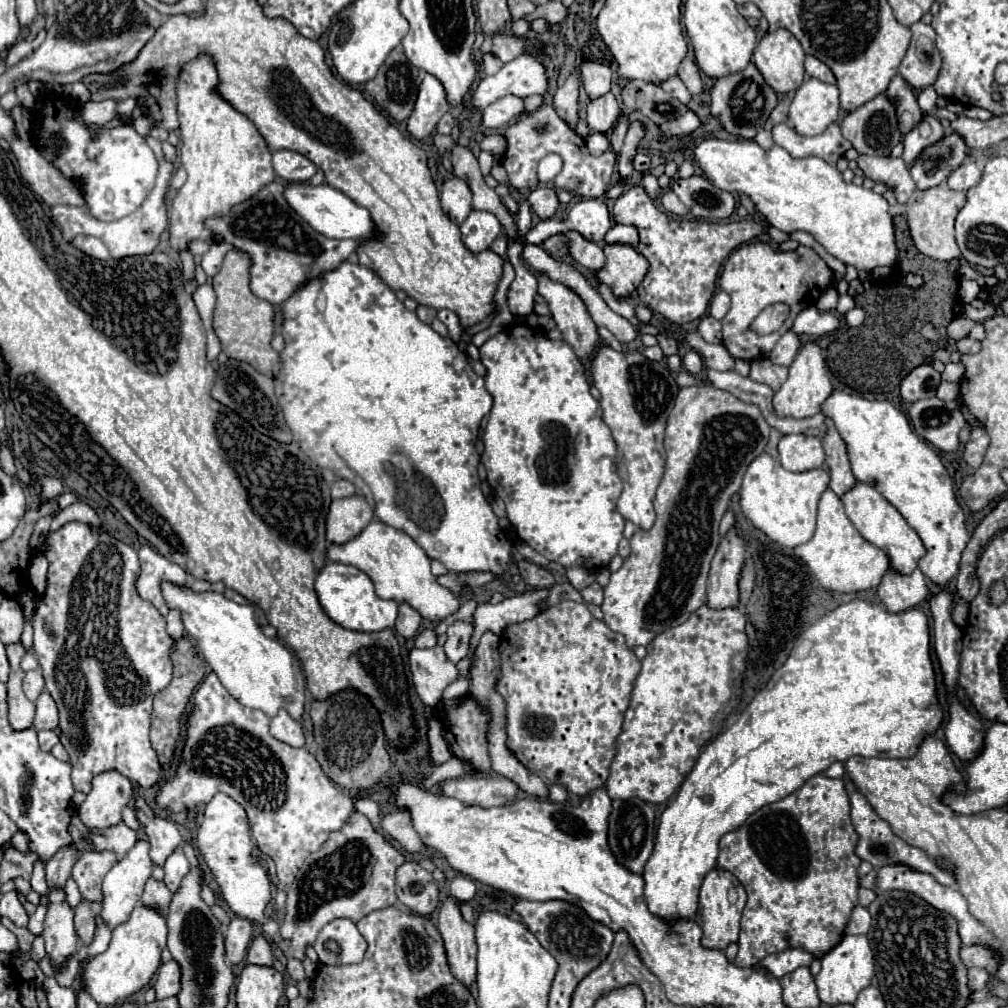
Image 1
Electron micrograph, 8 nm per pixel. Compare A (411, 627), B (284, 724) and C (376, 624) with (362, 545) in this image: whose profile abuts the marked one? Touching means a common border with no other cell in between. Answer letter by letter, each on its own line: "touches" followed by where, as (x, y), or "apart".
A: touches (413, 608)
B: apart
C: touches (367, 576)

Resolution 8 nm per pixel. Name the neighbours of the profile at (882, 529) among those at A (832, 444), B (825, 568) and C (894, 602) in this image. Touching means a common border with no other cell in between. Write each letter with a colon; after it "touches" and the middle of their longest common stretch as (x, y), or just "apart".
A: touches (849, 489)
B: touches (863, 537)
C: touches (903, 574)

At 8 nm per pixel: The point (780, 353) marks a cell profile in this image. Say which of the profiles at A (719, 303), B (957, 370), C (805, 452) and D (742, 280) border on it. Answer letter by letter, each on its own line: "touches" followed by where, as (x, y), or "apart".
A: apart
B: apart
C: apart
D: touches (777, 341)

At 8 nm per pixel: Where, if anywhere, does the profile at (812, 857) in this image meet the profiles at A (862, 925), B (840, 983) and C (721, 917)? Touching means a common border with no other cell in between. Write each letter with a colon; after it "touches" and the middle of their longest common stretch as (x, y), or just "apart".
A: touches (849, 918)
B: touches (833, 947)
C: touches (745, 894)

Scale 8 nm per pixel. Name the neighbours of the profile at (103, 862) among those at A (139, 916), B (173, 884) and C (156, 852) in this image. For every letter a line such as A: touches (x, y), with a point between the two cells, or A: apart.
A: apart
B: apart
C: apart

